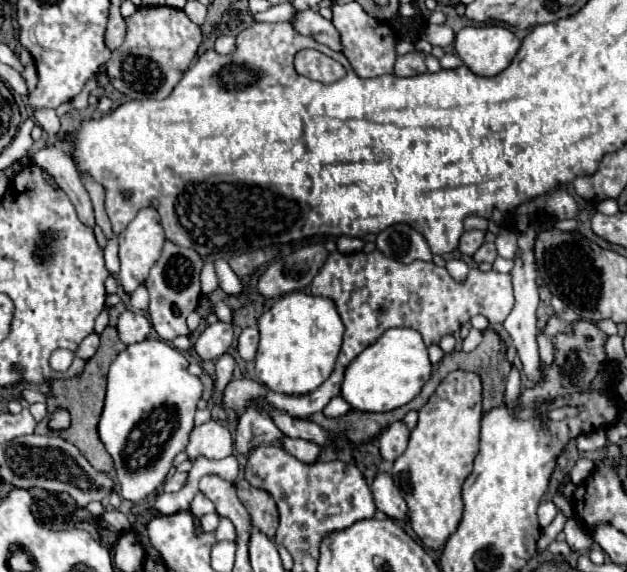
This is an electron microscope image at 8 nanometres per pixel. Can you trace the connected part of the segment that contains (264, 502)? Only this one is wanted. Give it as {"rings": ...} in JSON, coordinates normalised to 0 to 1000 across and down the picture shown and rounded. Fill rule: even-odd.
{"rings":[[[381,834],[375,841],[375,855],[378,855],[378,865],[388,876],[391,890],[400,900],[404,921],[419,928],[429,942],[435,942],[442,918],[445,918],[445,897],[442,897],[442,883],[439,883],[435,869],[429,862],[423,862],[419,855],[400,851],[388,834]]]}

